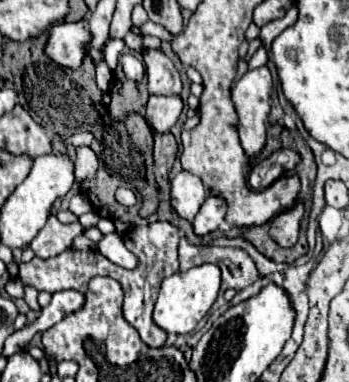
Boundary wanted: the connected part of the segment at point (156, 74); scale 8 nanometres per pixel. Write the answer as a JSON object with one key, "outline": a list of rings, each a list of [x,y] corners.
{"outline":[[[145,50],[145,68],[149,78],[149,94],[171,96],[181,94],[181,78],[175,64],[161,50]]]}

